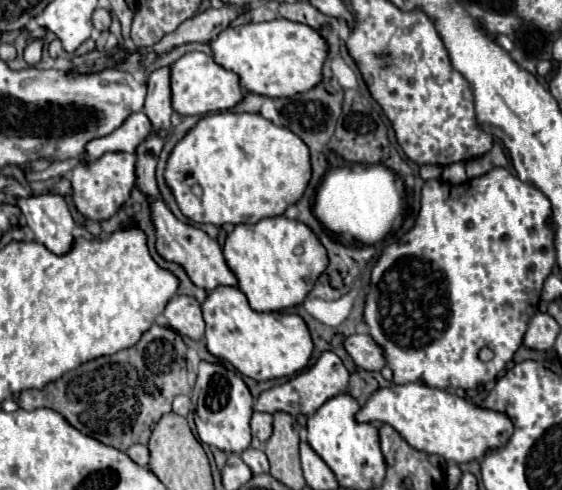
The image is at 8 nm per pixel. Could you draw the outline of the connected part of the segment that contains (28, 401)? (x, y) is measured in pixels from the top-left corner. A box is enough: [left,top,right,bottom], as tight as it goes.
[18,324,190,450]

